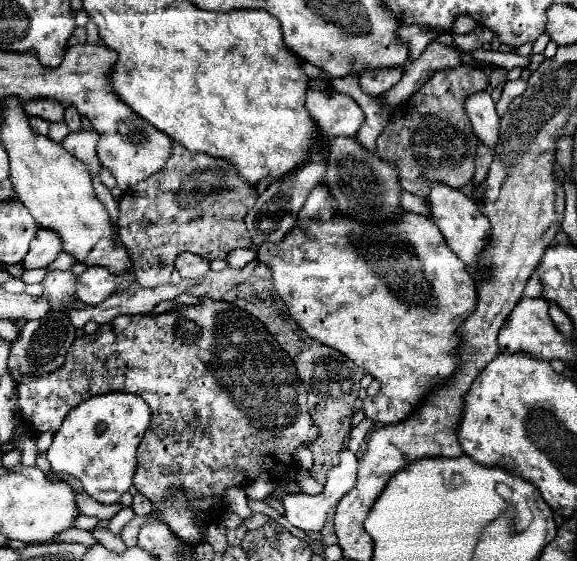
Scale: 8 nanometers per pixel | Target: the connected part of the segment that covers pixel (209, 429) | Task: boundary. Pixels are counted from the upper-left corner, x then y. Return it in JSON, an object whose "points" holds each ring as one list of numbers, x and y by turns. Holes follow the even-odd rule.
{"points":[[202,296,196,306,182,306,160,316,118,316,102,324,94,334,76,338,56,372,24,376,20,380,18,408,24,422,32,424,36,434,54,434,72,408,82,400,106,392,132,392,150,406,152,422,138,446,134,486,154,502,154,510,162,514,170,530,190,544,200,542,208,514,222,508,224,488,246,486,262,470,274,470,272,474,282,478,286,468,294,466,294,450,300,444,312,442,318,434,306,406,308,392,288,354,258,318,226,300,214,300,210,296],[172,488,180,496,166,500]]}

